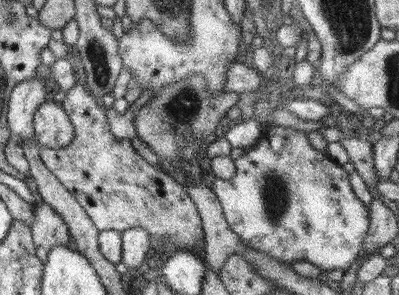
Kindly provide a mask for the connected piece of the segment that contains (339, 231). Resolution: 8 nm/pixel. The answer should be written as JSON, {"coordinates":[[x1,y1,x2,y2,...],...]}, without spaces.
{"coordinates":[[275,125,265,129,263,137,255,145,244,148,244,156,235,160,234,177,212,181,212,189,220,201,225,220,230,229,240,236,251,250,260,251,278,261,291,265,308,262,324,273,331,270,348,271,362,256,380,254,381,248,366,252,363,248,370,220,366,208,352,191,348,173,326,151,312,147,310,133]]}

